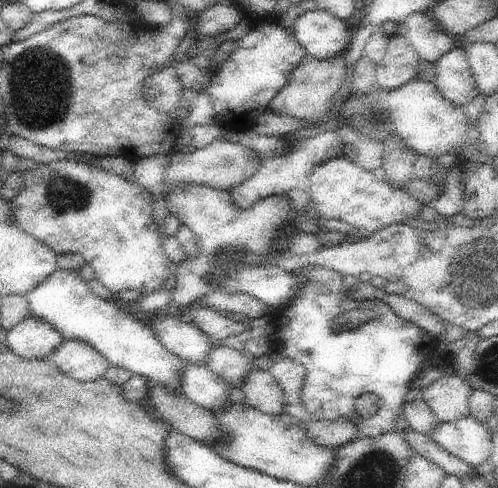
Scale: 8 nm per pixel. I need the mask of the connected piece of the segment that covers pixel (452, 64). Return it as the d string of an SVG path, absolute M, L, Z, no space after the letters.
M462 46L448 52L437 63L436 69L436 80L433 84L452 104L465 107L480 94L469 66L468 54Z

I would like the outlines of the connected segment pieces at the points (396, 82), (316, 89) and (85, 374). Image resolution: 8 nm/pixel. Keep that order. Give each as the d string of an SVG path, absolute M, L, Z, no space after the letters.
M390 35L389 47L383 60L375 66L375 86L384 91L392 91L419 77L418 66L422 61L421 57L416 53L412 44L404 35Z
M346 53L327 60L317 60L307 55L292 72L288 85L270 102L269 111L285 114L296 119L315 121L328 120L327 112L332 107L342 87L347 66Z
M65 339L49 360L63 374L81 382L105 378L108 369L112 367L97 349L75 339Z

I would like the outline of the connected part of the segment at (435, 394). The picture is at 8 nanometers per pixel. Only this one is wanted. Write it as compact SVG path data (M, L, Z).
M452 373L436 380L423 398L441 424L450 423L470 415L468 400L473 390L466 379Z

